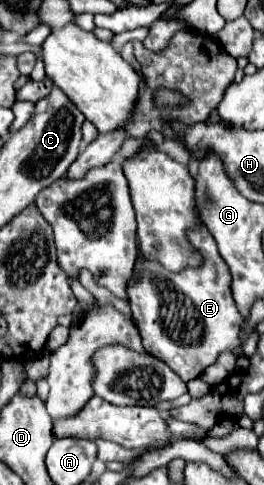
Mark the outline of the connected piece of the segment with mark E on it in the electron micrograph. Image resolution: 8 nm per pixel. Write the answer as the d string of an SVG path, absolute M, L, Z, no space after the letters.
M199 225L189 231L189 241L203 255L201 267L169 273L157 261L145 261L139 255L135 265L139 277L127 289L133 321L141 331L145 351L165 361L185 383L199 377L223 351L241 357L239 331L243 325L243 317L231 297L231 273L217 251L213 235Z

